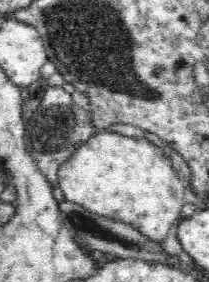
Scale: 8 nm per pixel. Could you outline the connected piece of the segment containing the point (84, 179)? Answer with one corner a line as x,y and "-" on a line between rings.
111,129
96,132
59,166
58,186
70,203
79,204
100,216
131,223
141,233
162,242
186,204
183,199
185,185
179,180
171,159
163,149
145,137
127,137

